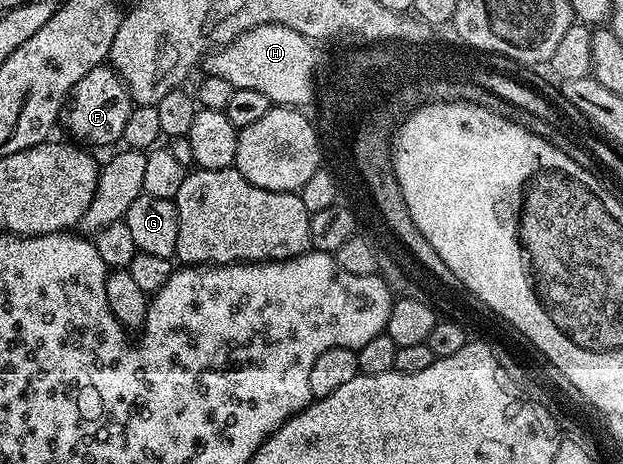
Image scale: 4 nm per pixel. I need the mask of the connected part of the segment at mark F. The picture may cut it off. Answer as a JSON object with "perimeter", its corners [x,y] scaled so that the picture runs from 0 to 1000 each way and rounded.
{"perimeter":[[[161,140],[143,149],[143,157],[136,157],[130,175],[124,175],[114,203],[108,207],[98,241],[98,274],[116,291],[109,291],[116,302],[148,319],[172,317],[185,306],[189,310],[201,287],[201,261],[207,261],[212,228],[207,192],[197,179],[196,166],[185,155],[185,147]]]}

